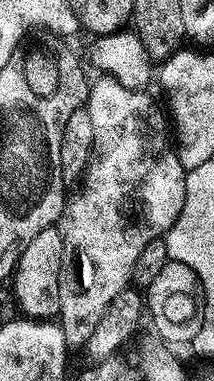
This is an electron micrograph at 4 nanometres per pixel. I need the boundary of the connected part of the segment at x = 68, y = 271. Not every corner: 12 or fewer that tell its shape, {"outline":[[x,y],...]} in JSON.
{"outline":[[90,86],[93,156],[61,218],[58,320],[89,340],[187,170],[150,92]]}

